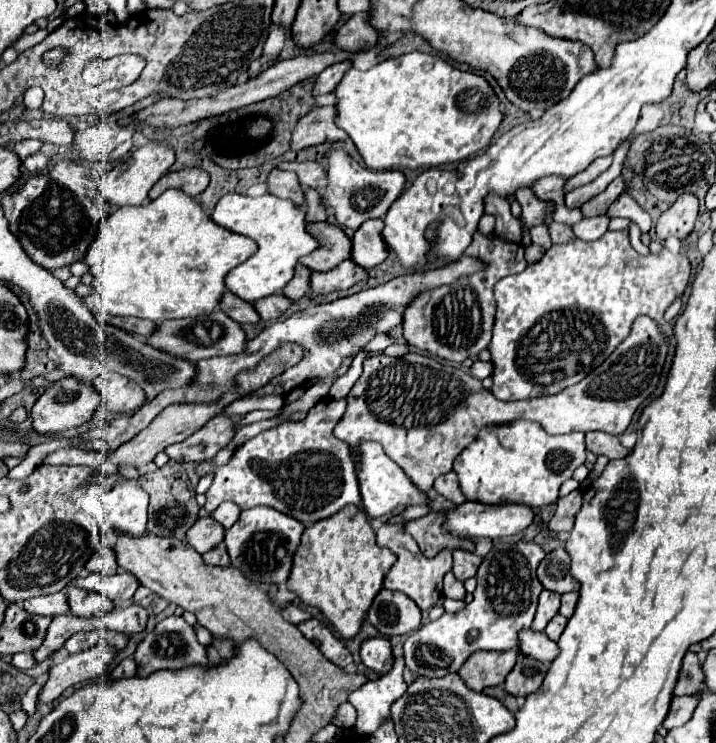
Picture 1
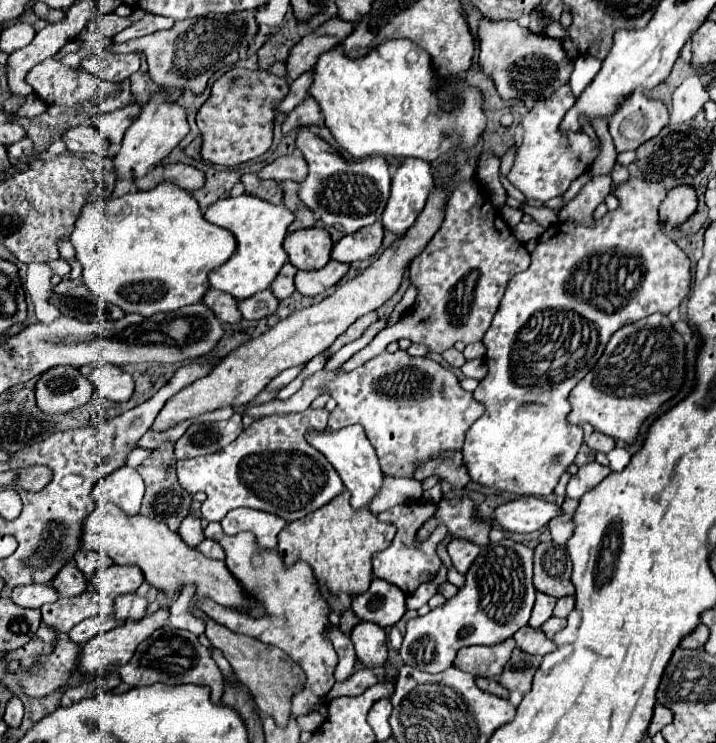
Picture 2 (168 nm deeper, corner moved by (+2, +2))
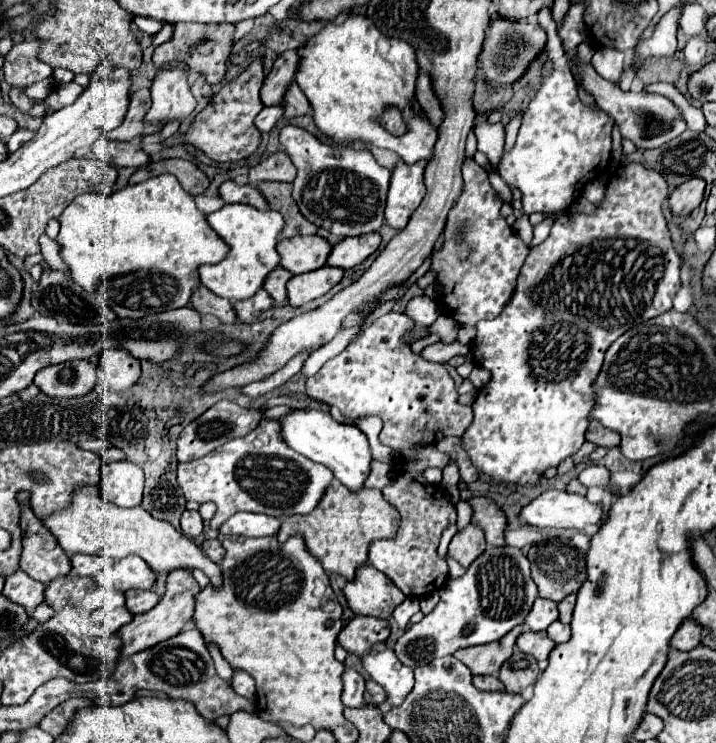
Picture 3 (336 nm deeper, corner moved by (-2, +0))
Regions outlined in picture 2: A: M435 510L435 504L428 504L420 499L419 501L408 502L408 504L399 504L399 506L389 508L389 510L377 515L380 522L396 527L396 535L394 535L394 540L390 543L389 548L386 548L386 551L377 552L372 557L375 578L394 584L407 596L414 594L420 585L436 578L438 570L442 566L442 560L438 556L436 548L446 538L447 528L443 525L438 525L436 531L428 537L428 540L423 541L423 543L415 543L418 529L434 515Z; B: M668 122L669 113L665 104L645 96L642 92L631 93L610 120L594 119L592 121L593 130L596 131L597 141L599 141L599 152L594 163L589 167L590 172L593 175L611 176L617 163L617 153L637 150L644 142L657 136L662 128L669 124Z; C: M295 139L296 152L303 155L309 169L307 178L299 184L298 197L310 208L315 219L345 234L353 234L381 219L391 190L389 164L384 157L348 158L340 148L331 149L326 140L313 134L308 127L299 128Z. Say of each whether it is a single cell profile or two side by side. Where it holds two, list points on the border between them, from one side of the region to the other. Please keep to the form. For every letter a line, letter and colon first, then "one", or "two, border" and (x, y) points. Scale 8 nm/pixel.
A: one
B: two, border (607, 121), (608, 132), (616, 153)
C: one

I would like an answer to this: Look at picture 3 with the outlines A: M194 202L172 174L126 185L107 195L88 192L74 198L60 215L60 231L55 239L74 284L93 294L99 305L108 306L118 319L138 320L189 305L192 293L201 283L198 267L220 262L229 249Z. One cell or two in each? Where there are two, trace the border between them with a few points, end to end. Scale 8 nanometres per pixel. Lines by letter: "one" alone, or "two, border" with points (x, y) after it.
A: one

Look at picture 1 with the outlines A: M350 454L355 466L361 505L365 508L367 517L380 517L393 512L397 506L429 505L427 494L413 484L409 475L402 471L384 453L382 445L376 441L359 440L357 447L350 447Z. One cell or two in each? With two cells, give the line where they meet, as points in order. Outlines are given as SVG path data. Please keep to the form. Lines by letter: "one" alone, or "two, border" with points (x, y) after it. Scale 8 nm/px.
A: one

